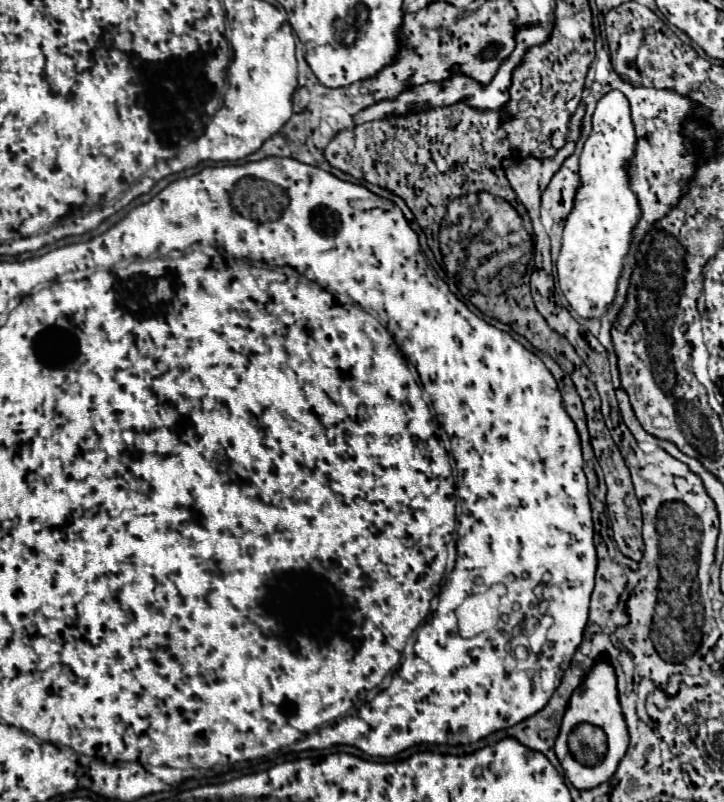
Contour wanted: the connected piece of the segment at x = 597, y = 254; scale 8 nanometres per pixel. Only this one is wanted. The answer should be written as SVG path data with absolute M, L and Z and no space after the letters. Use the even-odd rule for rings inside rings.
M608 91L592 115L592 133L580 155L582 187L576 207L566 219L562 251L558 257L558 283L570 307L580 317L604 315L616 295L616 281L632 241L632 227L640 219L636 195L630 191L626 163L634 155L636 133L630 117L630 103L620 91Z

